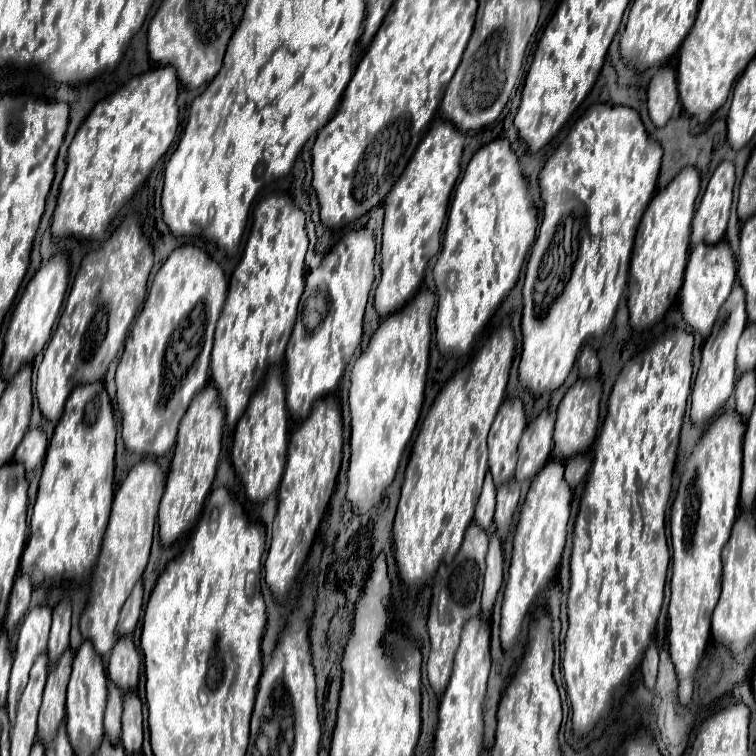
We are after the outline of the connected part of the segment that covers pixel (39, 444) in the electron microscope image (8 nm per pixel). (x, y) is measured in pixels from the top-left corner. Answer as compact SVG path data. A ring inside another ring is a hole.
M30 429L26 437L22 439L22 445L18 445L14 453L14 463L22 463L26 473L30 473L44 461L46 449L48 449L48 441L46 441L44 431Z

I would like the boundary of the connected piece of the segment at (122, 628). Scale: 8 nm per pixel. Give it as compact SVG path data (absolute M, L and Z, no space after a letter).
M138 581L138 585L132 591L132 595L128 597L128 601L122 607L120 621L118 621L118 627L116 627L116 635L118 637L132 635L132 631L136 629L136 623L140 619L140 611L142 611L142 583Z

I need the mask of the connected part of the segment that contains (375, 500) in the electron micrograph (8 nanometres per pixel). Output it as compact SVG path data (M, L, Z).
M420 289L414 301L398 313L384 319L368 343L368 349L356 359L350 375L350 413L352 413L352 455L348 467L348 493L352 511L362 515L378 505L384 491L394 481L402 453L418 425L428 355L430 355L430 315L434 293Z

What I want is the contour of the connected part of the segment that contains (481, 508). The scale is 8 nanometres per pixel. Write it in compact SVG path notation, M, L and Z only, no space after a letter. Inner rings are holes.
M488 473L484 479L484 489L482 495L478 499L476 505L476 513L474 513L474 523L480 525L484 531L488 531L492 527L492 517L494 517L494 505L496 505L496 487L492 481L492 475Z

